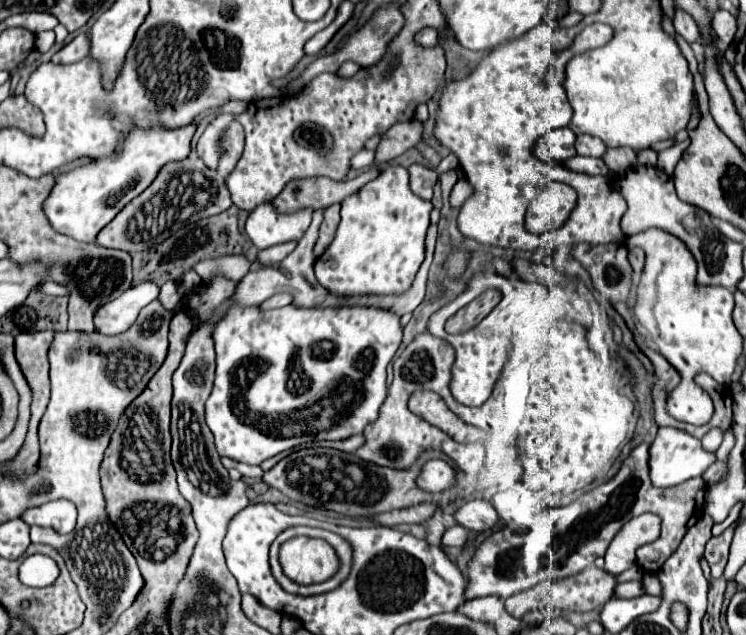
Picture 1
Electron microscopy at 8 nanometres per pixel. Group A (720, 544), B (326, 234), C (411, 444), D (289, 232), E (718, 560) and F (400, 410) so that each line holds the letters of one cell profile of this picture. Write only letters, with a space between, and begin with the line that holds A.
A E
B
C F
D

